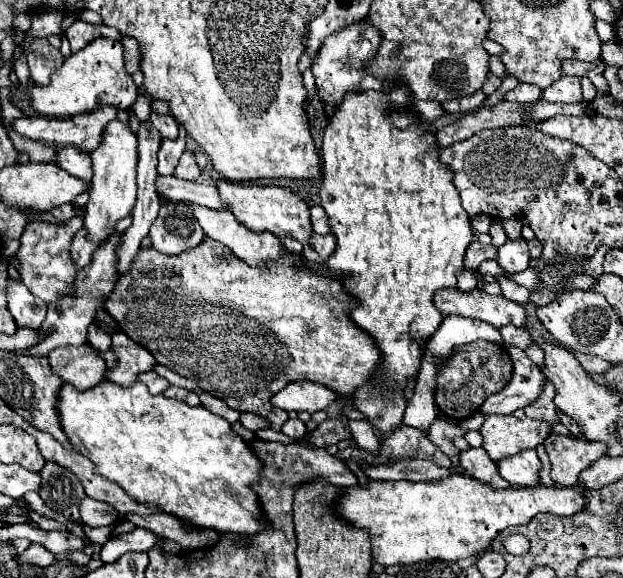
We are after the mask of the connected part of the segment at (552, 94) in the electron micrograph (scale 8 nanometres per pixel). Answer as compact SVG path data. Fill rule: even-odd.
M561 77L551 85L551 89L543 91L543 99L549 103L579 103L581 101L581 85L577 77Z

